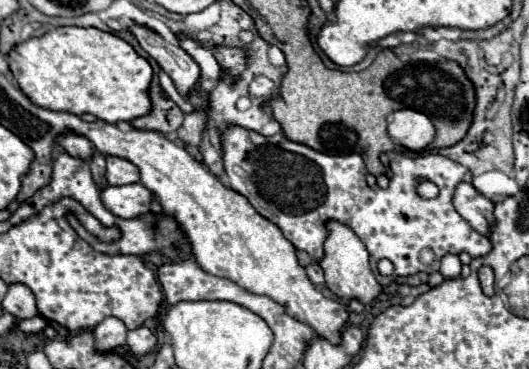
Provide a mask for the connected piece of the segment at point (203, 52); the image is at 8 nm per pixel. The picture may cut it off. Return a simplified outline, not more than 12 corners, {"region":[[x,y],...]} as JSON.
{"region":[[176,34],[178,44],[202,70],[202,94],[192,104],[206,108],[220,64],[192,36]]}

